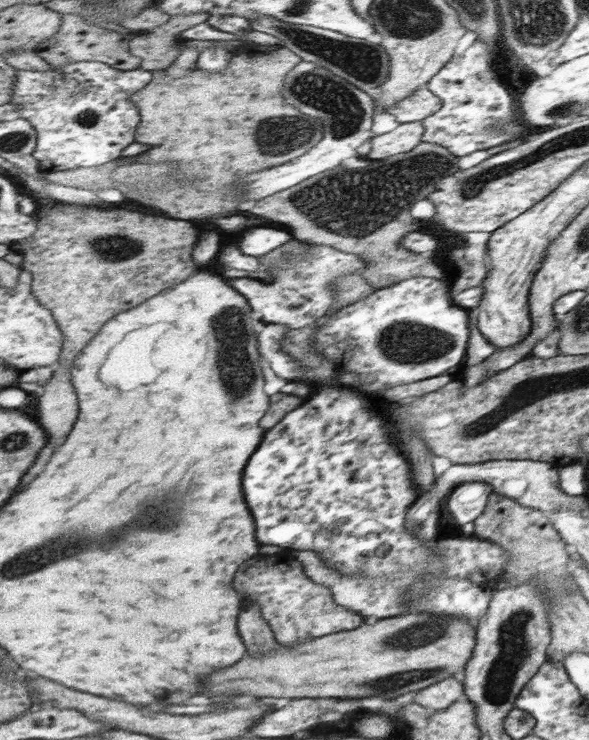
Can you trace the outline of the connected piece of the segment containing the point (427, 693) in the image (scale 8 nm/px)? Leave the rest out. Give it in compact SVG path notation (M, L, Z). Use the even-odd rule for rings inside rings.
M452 675L427 686L425 689L417 690L412 697L416 704L426 707L431 712L446 709L454 702L466 698L463 683L456 680Z

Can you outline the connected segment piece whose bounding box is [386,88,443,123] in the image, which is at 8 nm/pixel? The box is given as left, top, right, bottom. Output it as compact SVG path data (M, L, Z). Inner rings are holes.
M418 88L413 96L405 98L404 101L386 111L400 123L411 123L432 117L442 106L441 99L433 91Z

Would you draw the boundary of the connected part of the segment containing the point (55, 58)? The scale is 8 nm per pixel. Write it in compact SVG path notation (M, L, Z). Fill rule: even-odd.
M64 13L64 22L60 32L46 42L46 48L38 53L52 66L70 66L74 62L106 62L116 70L136 70L142 66L142 58L134 56L131 48L122 48L118 43L124 39L121 33L105 30L98 25L88 24L84 16Z

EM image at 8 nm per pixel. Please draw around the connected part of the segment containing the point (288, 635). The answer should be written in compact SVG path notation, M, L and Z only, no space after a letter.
M284 551L277 555L252 557L238 574L238 590L246 600L262 606L277 640L284 645L296 645L310 637L353 631L365 621L357 611L342 606L333 598L333 592L324 584L315 584L306 576L296 554Z

